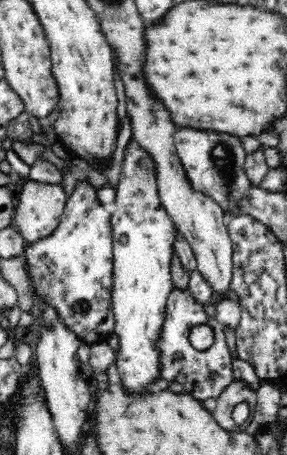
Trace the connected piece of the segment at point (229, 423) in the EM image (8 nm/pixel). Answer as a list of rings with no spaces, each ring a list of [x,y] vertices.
[[[234,380],[229,383],[216,398],[216,409],[214,409],[214,417],[219,422],[222,428],[227,430],[239,430],[246,431],[247,424],[242,426],[238,425],[232,417],[234,413],[234,407],[238,403],[247,403],[249,405],[249,411],[252,412],[257,400],[257,388],[260,384],[258,381],[256,388],[250,384],[250,382],[244,382],[242,380]]]

